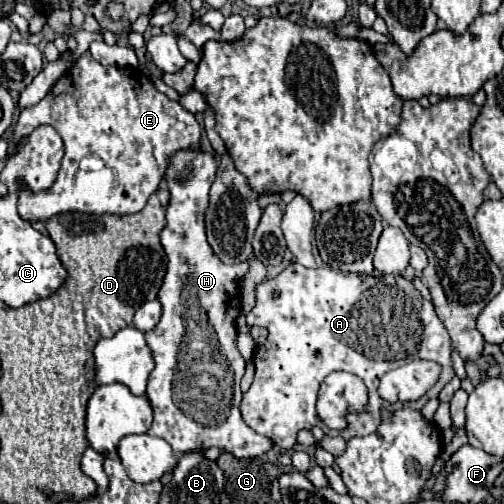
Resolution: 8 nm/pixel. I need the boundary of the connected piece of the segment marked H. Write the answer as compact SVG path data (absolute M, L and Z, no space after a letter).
M176 151L170 159L170 167L166 171L166 183L170 191L170 203L166 209L166 227L160 233L162 247L168 257L168 271L164 283L160 287L158 299L162 303L162 319L160 323L146 333L148 347L156 359L156 367L150 373L146 397L154 403L154 423L148 429L148 435L156 435L166 439L174 453L182 455L188 451L204 451L210 447L220 447L226 453L232 453L238 459L260 457L272 449L272 441L268 437L252 431L240 417L240 379L244 375L246 361L236 349L236 317L240 315L238 301L238 281L248 271L248 263L224 265L212 253L206 233L204 233L204 213L208 207L208 191L214 183L216 175L216 159L212 153L204 151Z

